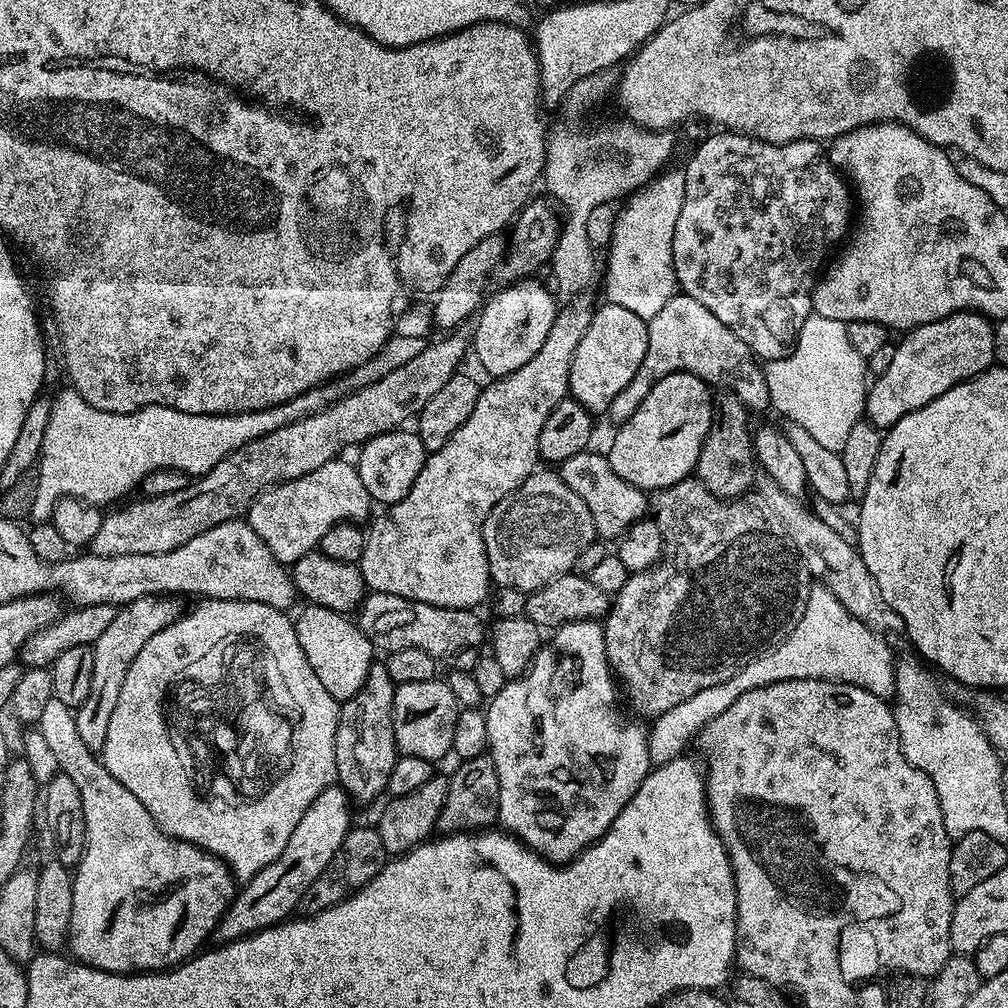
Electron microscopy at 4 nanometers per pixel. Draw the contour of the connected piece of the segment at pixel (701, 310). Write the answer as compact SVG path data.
M677 294L674 298L670 298L670 302L666 302L666 306L662 306L662 310L658 310L658 314L654 314L652 320L648 321L646 358L642 358L642 366L638 366L634 378L630 378L630 382L626 382L622 394L617 394L614 402L610 402L606 413L607 419L612 419L613 425L616 426L623 424L630 418L630 414L634 414L634 410L638 410L642 398L646 398L646 394L650 394L650 390L654 390L654 386L658 382L662 382L662 378L675 372L689 372L713 389L734 393L749 413L769 411L772 399L770 390L766 386L763 367L754 359L752 353L742 342L742 338L738 338L729 328L722 326L722 322L718 322L718 318L714 318L714 314L710 314L710 310L706 310L706 306L702 306L702 302L683 294Z

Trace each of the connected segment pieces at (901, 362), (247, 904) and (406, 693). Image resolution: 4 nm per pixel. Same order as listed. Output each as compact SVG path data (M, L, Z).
M955 312L941 320L935 320L929 324L919 324L905 336L908 337L896 344L894 359L886 369L886 374L875 377L871 381L868 397L864 399L864 416L867 423L873 424L874 427L881 430L894 427L906 414L934 402L934 398L946 394L946 390L993 367L996 360L993 321L978 312Z
M333 786L322 790L322 794L310 802L310 810L302 814L302 822L298 822L294 834L290 834L286 850L282 850L282 854L274 858L270 866L258 870L258 874L254 874L254 878L250 878L237 891L236 899L216 923L215 939L218 938L220 944L228 944L289 919L299 909L302 894L314 886L314 878L318 878L318 874L330 866L334 854L338 854L342 838L346 838L348 829L354 824L352 807L353 801L343 788Z
M433 678L422 682L396 684L392 721L397 753L439 762L444 755L452 752L454 722L458 722L460 710L458 698L443 679Z

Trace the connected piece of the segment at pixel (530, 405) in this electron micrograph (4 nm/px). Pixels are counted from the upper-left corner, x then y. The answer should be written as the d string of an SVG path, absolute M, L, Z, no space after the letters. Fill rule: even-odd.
M580 304L577 308L561 307L538 354L534 354L526 366L518 366L514 374L506 374L488 382L492 384L483 385L474 414L454 430L450 442L446 442L442 450L425 459L414 486L410 486L410 494L391 505L385 511L388 513L372 529L367 529L358 567L371 591L398 594L430 606L473 610L479 609L484 599L484 603L489 599L494 585L490 562L486 558L484 523L498 502L508 500L522 482L537 471L540 460L538 434L542 434L542 426L546 418L550 418L550 410L569 395L568 379L574 350L578 350L578 342L582 342L582 334L586 334L586 326L590 326L593 311L593 305L588 304Z

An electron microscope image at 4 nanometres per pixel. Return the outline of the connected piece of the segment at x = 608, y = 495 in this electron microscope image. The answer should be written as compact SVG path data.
M589 450L582 454L574 454L574 458L566 458L558 466L558 475L582 502L590 510L590 516L594 518L596 535L601 541L616 542L632 527L639 524L650 512L650 496L644 489L618 478L610 466L607 455L603 451Z

